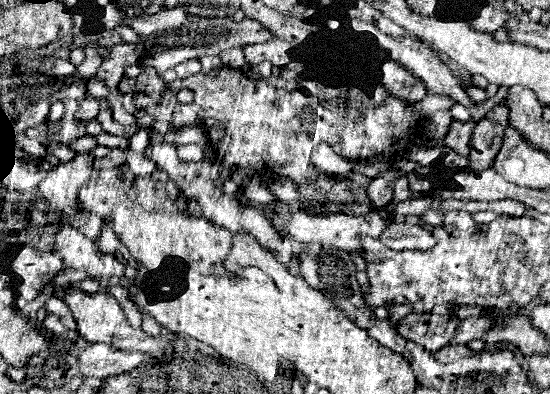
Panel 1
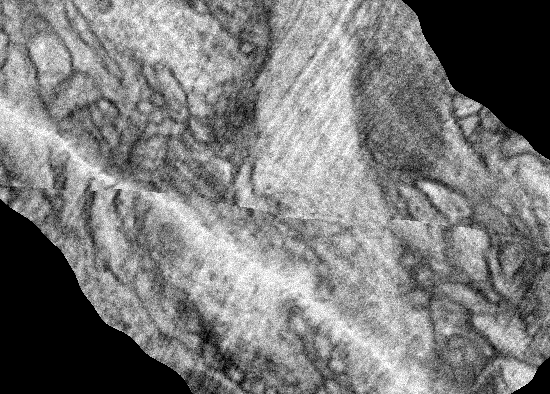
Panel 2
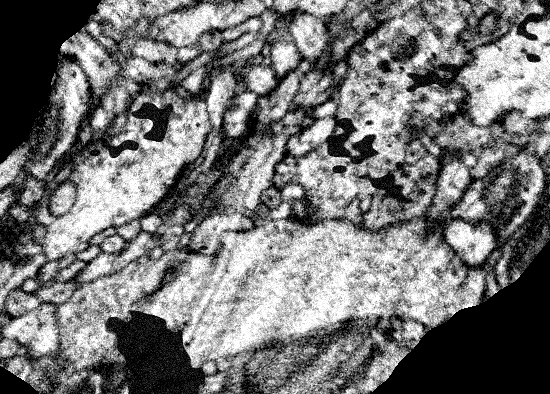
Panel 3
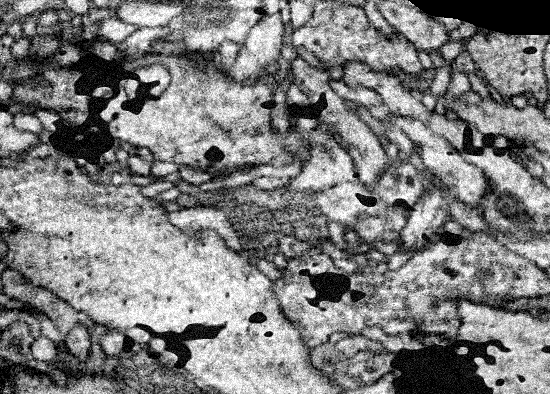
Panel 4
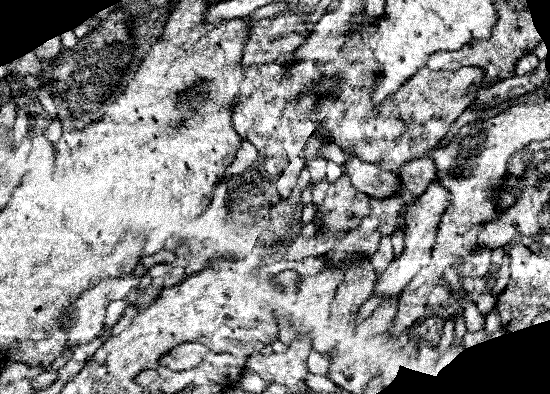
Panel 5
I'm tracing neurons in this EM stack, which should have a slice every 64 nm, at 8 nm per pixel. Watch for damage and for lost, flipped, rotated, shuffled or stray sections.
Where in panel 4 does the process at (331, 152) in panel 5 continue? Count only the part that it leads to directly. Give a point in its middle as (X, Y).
(397, 261)

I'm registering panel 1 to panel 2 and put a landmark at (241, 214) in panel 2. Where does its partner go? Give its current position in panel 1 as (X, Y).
(276, 213)

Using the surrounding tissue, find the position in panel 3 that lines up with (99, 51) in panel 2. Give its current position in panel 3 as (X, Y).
(347, 46)

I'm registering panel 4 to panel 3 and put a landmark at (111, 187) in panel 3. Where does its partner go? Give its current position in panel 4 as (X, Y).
(188, 120)

